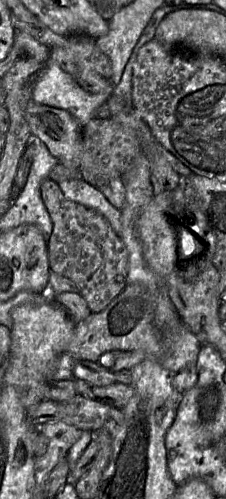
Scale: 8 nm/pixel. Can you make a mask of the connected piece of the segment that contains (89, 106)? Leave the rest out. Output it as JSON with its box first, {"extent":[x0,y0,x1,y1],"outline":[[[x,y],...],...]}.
{"extent":[32,51,114,127],"outline":[[[50,51],[49,58],[36,77],[32,92],[32,101],[36,104],[66,110],[84,127],[91,119],[95,118],[96,109],[107,101],[113,89],[114,86],[109,82],[103,93],[93,94],[85,91],[73,76],[59,67],[57,62],[51,57]]]}

